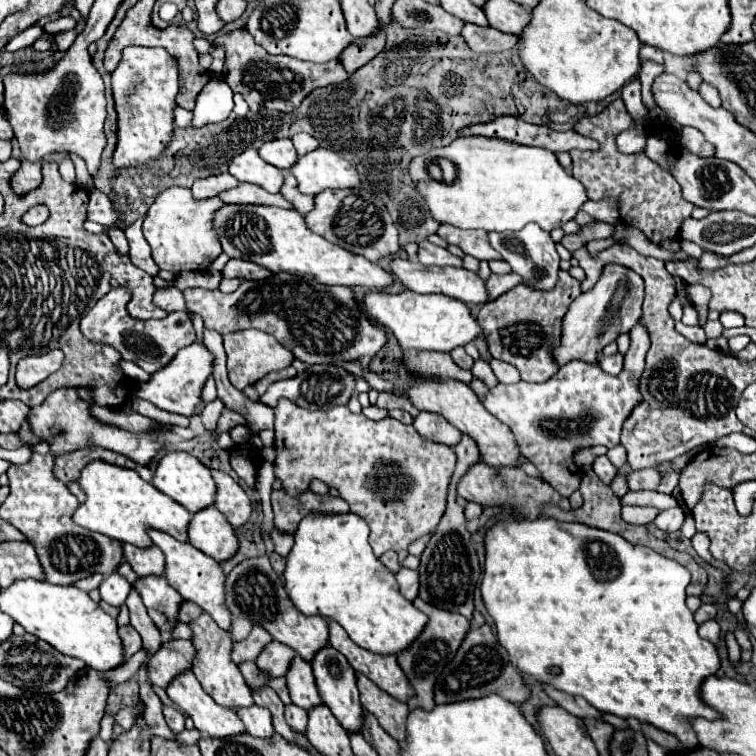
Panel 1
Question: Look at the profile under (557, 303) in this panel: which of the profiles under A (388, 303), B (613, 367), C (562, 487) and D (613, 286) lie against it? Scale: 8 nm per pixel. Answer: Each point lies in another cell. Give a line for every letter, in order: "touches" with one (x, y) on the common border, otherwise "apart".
A: touches (477, 322)
B: apart
C: touches (542, 380)
D: touches (561, 329)

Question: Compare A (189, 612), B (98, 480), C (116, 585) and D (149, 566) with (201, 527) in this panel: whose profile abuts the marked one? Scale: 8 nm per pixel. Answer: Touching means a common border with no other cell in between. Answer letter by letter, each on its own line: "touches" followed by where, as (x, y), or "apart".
A: apart
B: touches (187, 527)
C: apart
D: apart

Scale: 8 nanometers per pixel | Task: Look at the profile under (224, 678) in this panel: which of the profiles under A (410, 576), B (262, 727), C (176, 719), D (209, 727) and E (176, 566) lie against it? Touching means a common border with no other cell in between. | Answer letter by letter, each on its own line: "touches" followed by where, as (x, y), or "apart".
A: apart
B: touches (244, 706)
C: apart
D: touches (208, 693)
E: touches (216, 621)

